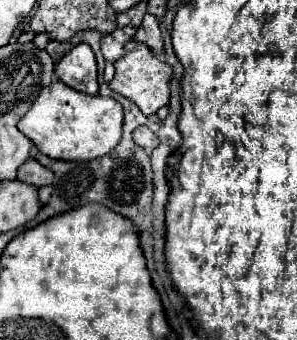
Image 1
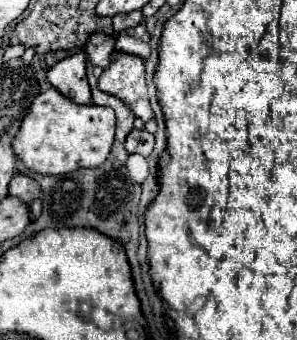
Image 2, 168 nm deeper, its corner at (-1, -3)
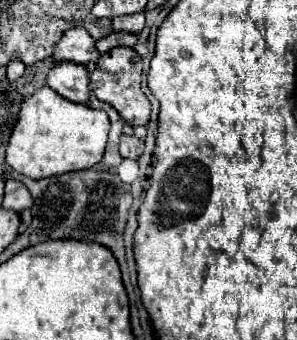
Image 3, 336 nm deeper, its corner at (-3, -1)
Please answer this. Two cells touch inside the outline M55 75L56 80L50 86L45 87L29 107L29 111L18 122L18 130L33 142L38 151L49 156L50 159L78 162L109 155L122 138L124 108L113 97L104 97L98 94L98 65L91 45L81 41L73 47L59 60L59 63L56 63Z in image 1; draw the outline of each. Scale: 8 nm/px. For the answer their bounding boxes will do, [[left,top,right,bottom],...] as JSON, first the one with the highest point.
[[55,41,99,95],[17,79,124,162]]

